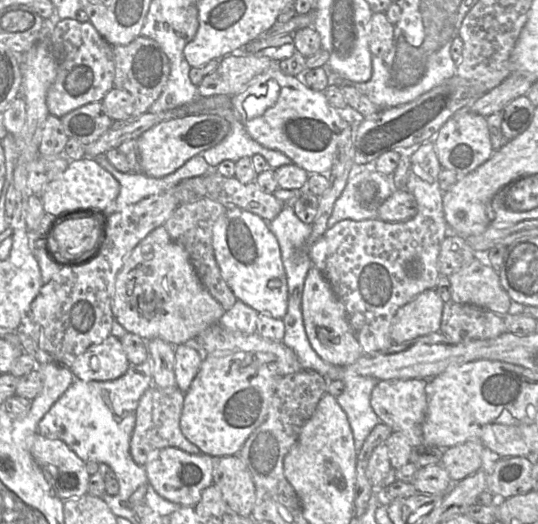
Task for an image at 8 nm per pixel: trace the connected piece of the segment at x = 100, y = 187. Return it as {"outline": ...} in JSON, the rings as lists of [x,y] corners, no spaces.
{"outline":[[[84,157],[70,161],[66,170],[48,183],[41,194],[41,200],[45,213],[54,216],[75,208],[104,212],[114,208],[119,192],[120,184],[117,179],[99,165],[94,158]]]}

